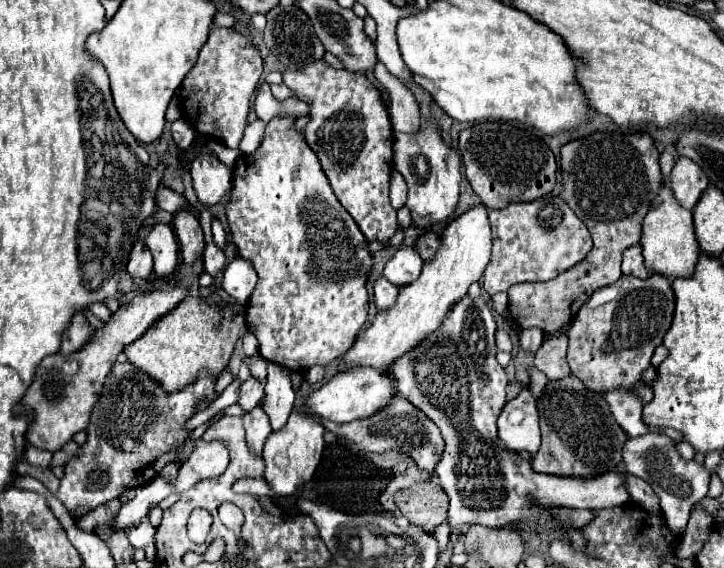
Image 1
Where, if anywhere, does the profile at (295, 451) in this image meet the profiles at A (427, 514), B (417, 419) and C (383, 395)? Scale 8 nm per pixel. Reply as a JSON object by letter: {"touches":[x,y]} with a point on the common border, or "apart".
{"A":"apart","B":{"touches":[322,424]},"C":{"touches":[309,413]}}

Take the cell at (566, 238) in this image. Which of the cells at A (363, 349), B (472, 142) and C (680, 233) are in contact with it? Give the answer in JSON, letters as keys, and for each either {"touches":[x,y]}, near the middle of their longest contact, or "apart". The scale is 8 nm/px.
{"A":{"touches":[490,246]},"B":{"touches":[522,201]},"C":"apart"}

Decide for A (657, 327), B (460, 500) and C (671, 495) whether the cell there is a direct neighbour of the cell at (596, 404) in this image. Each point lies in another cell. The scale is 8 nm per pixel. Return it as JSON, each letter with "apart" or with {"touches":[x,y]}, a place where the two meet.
{"A":{"touches":[584,383]},"B":{"touches":[569,476]},"C":{"touches":[621,452]}}

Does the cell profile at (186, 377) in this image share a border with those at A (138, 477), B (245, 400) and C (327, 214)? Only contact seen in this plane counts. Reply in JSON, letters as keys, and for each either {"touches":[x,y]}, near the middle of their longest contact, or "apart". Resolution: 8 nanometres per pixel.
{"A":{"touches":[163,385]},"B":"apart","C":{"touches":[245,322]}}

